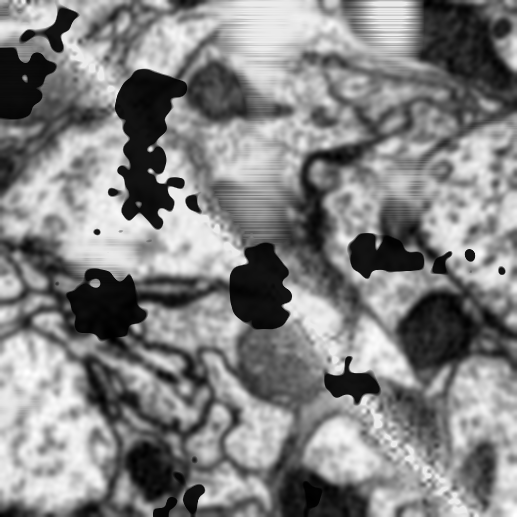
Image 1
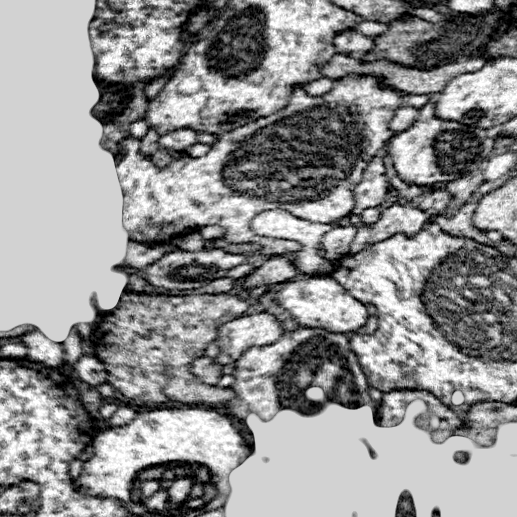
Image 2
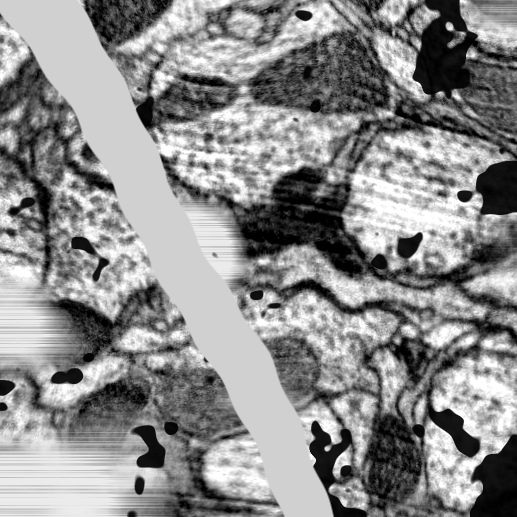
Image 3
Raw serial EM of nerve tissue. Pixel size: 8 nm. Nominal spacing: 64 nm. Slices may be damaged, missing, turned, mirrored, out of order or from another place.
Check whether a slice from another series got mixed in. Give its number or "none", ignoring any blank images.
2

